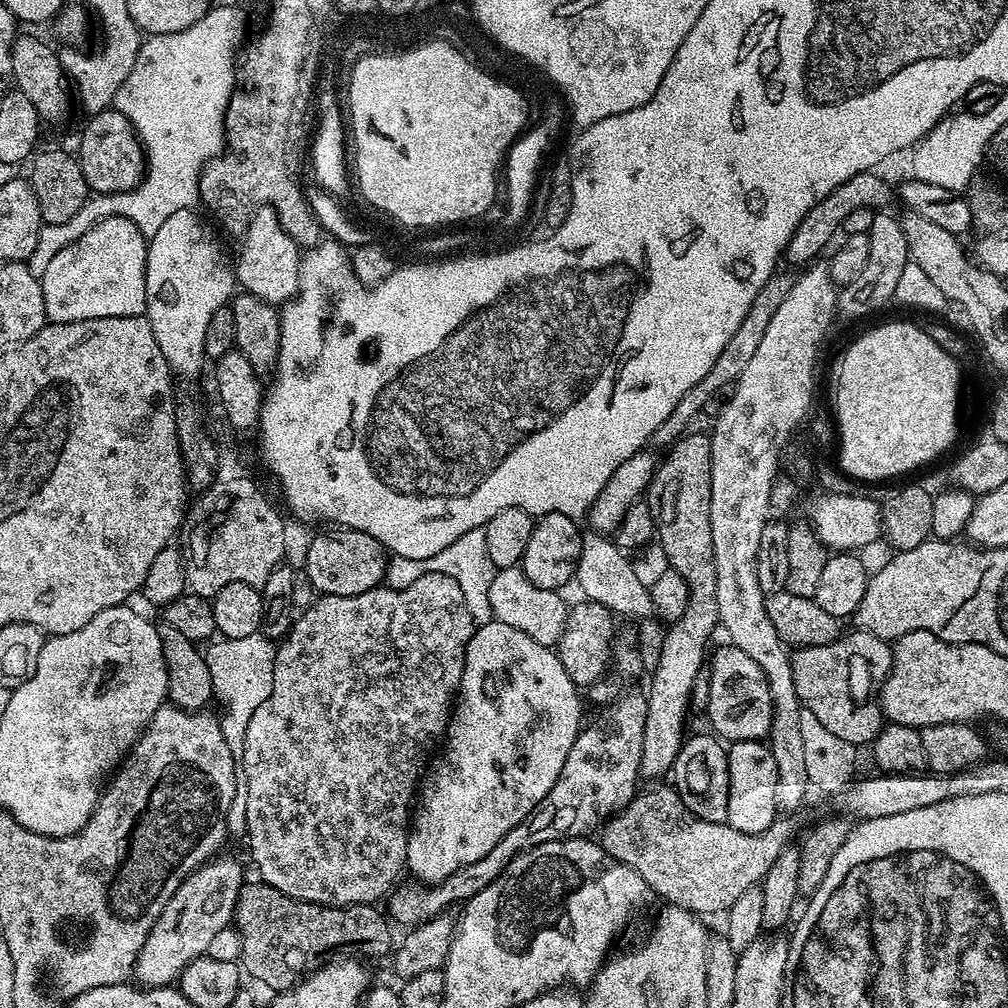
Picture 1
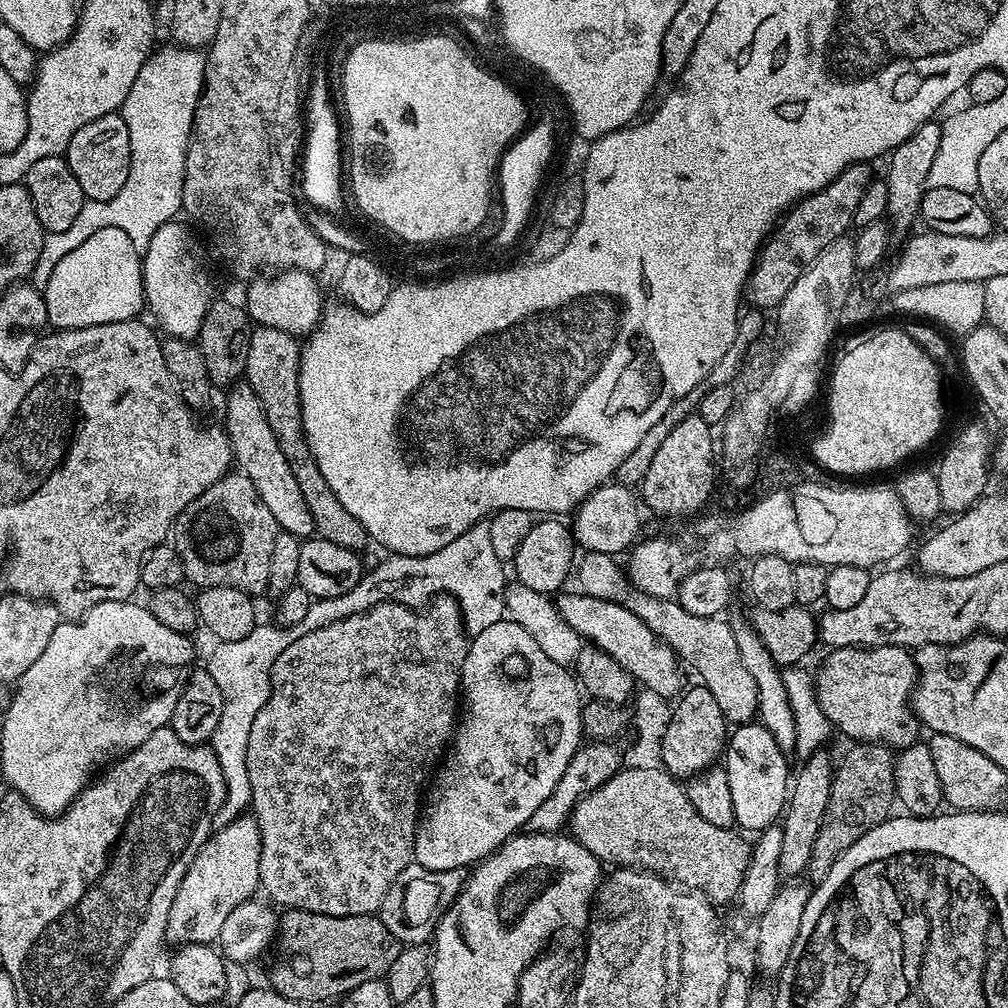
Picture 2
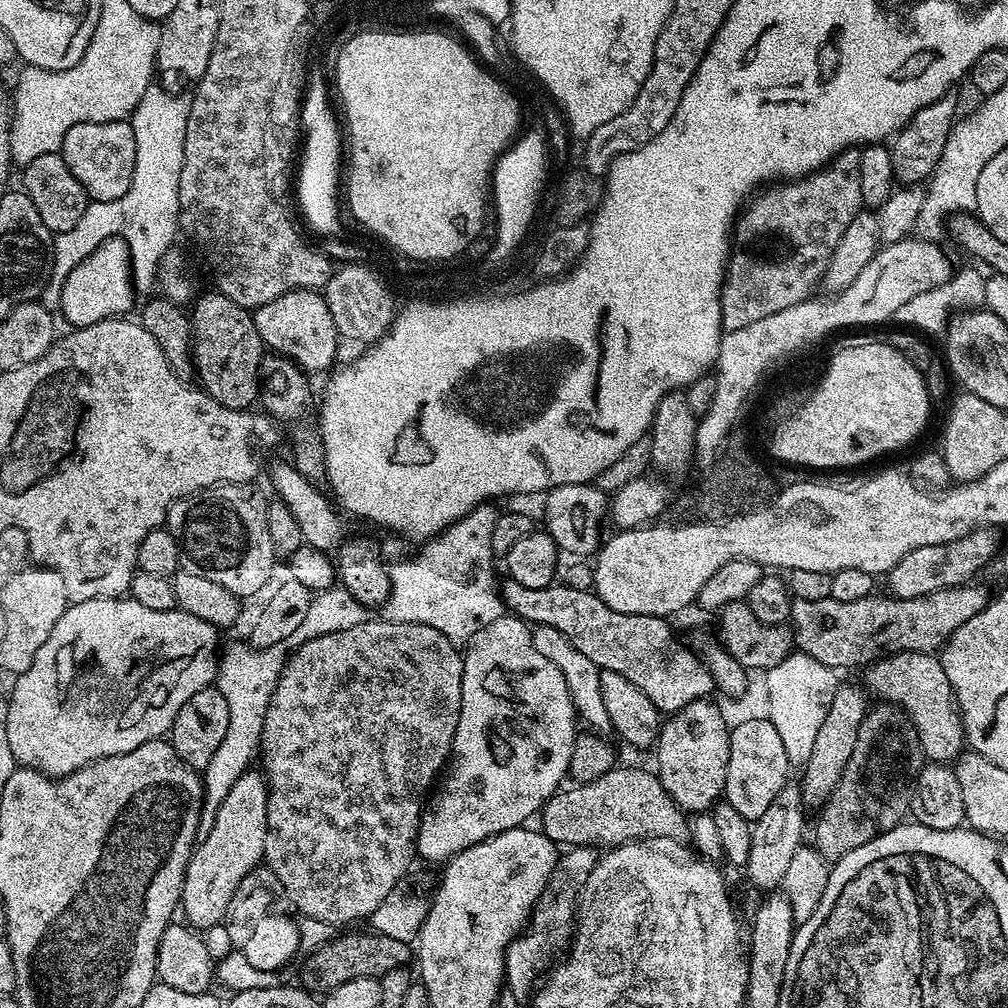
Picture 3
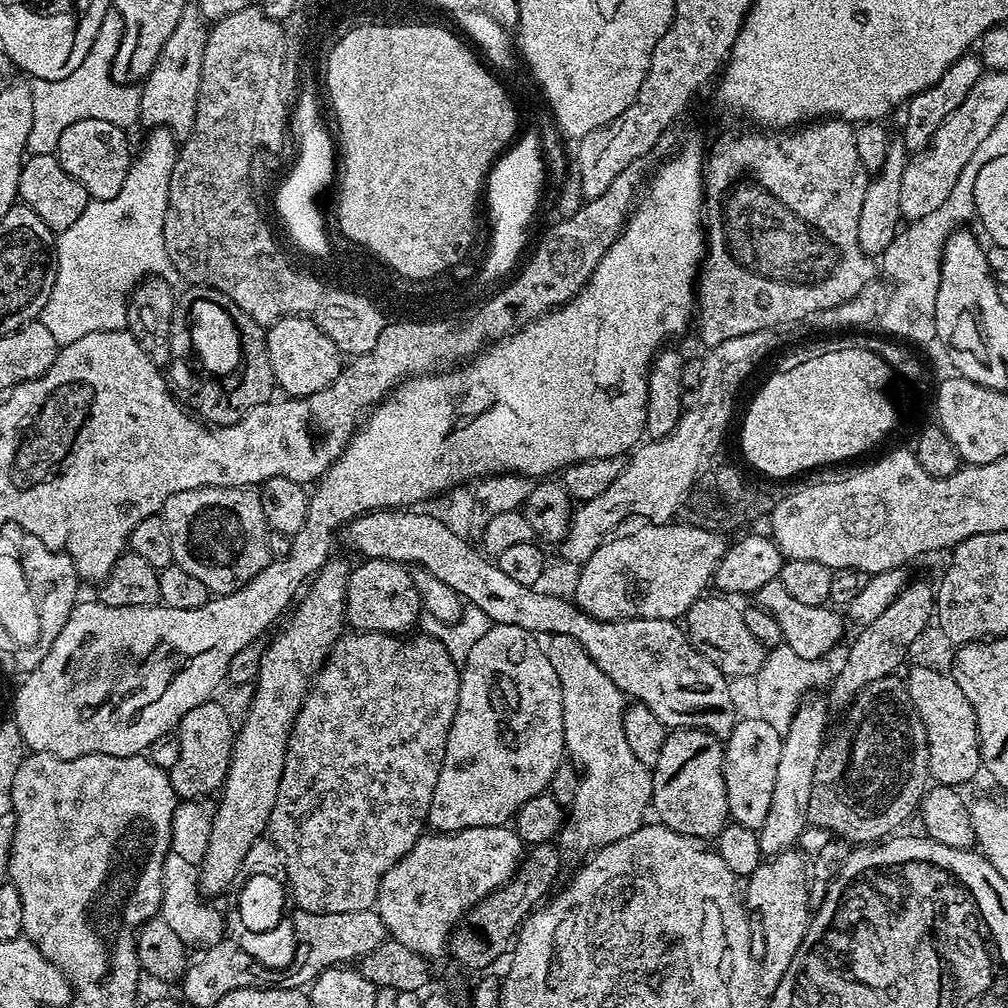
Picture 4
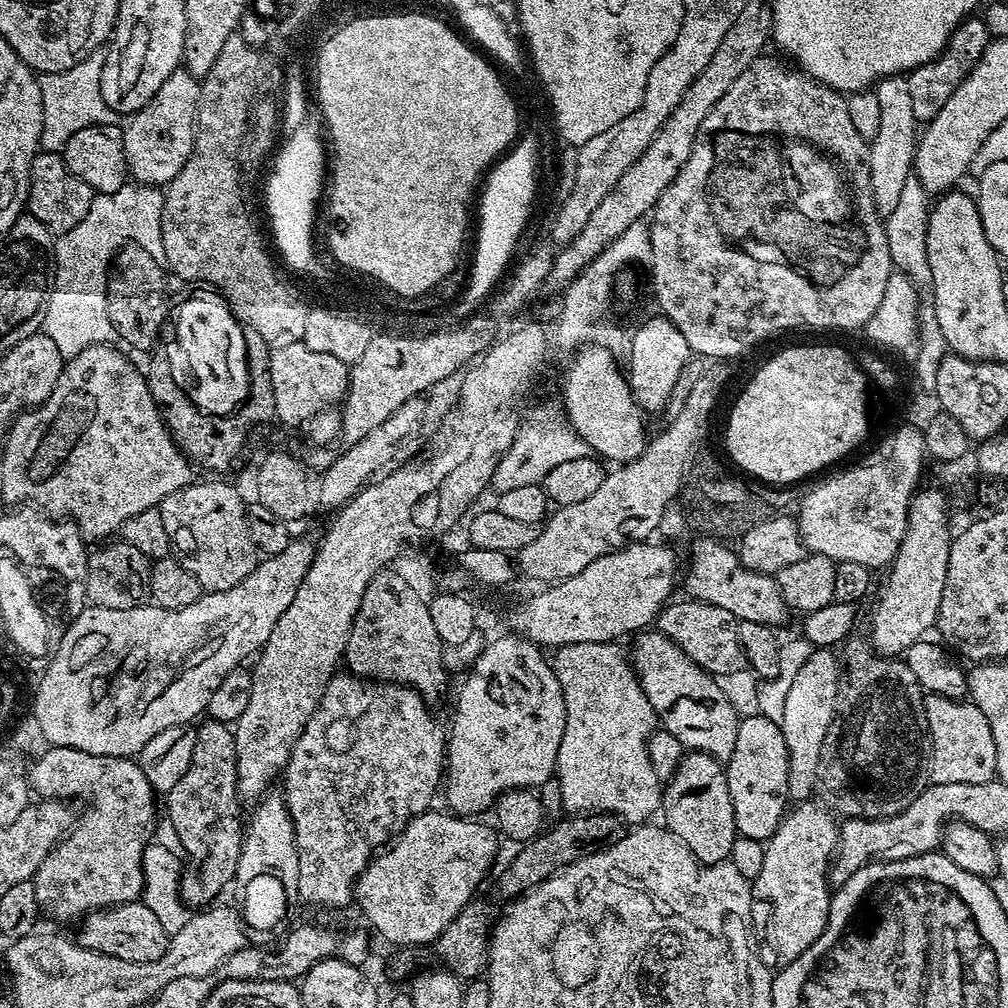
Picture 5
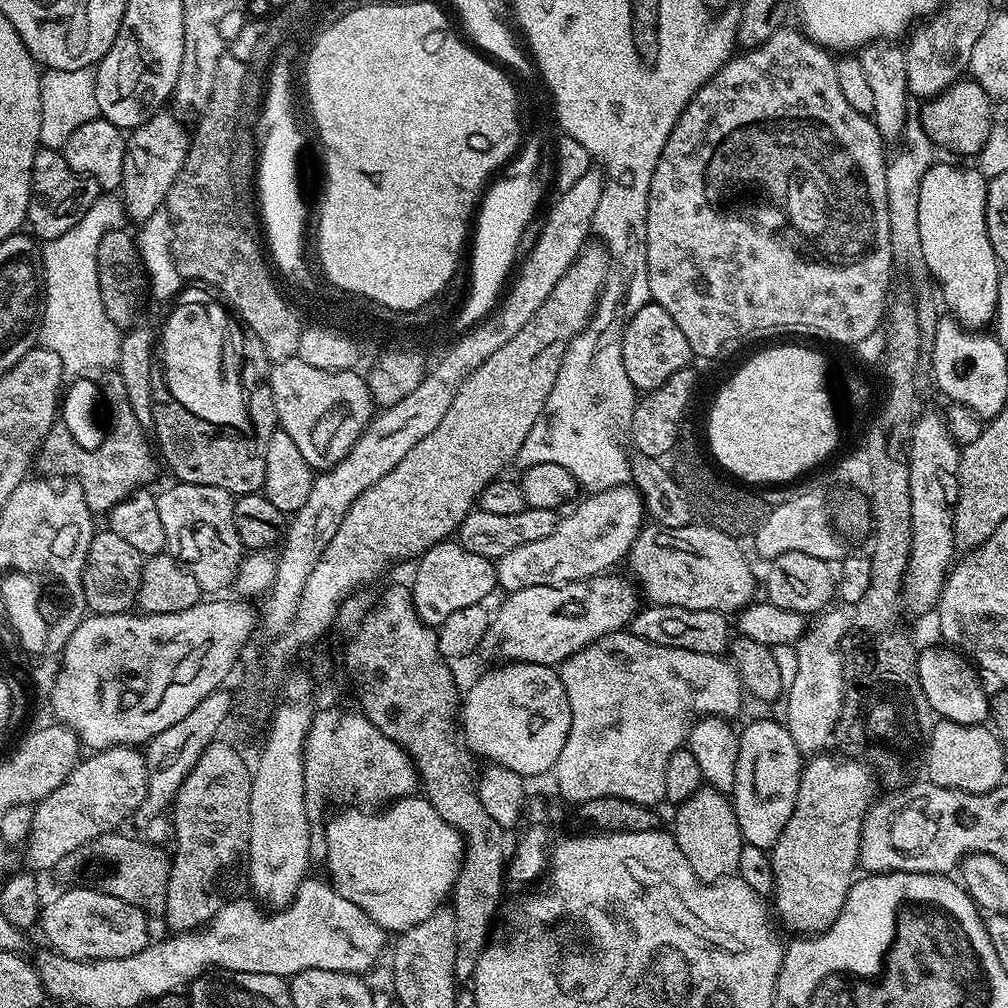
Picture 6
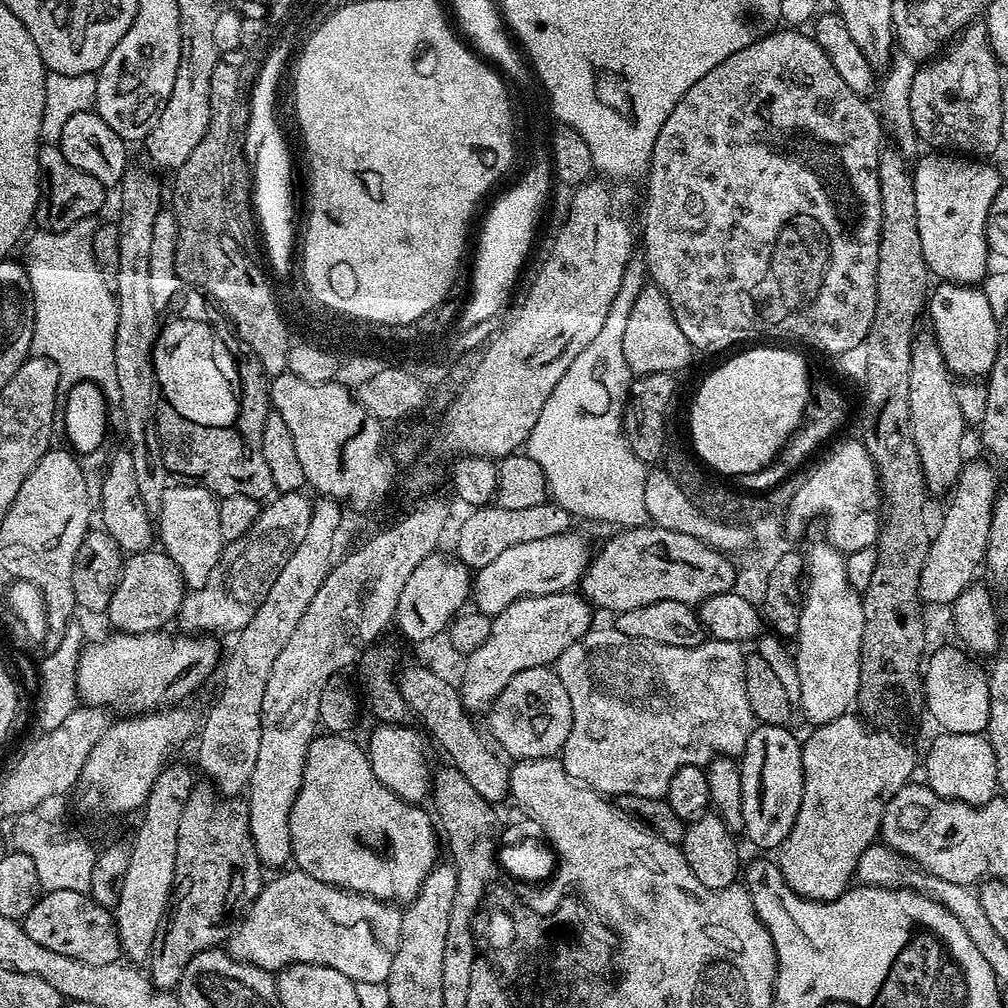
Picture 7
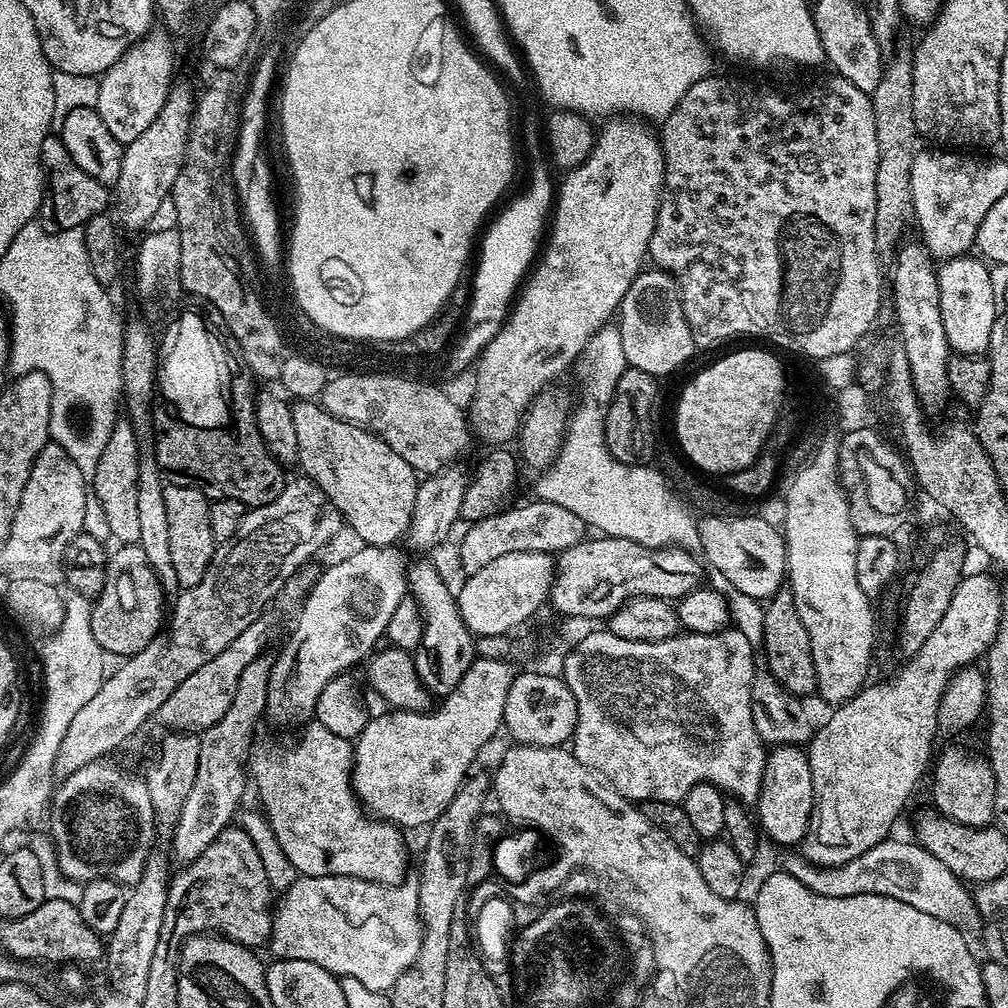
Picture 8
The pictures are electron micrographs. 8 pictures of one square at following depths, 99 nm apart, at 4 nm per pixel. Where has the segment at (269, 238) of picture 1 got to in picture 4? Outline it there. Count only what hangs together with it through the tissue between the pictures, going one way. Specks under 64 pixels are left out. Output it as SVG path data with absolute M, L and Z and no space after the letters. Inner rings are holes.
M307 315L287 316L267 329L270 362L273 363L275 387L285 397L309 396L334 382L342 367L342 354L326 338L315 319Z

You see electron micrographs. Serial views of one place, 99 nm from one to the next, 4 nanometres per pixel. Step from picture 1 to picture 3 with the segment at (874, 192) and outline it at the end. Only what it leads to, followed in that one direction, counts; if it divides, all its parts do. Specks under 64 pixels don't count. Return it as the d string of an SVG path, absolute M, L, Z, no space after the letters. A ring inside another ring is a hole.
M847 148L809 176L773 183L757 191L743 205L734 221L728 267L724 284L720 287L722 325L727 331L742 330L742 326L750 326L750 322L758 322L758 318L766 318L769 314L778 314L778 310L786 310L786 306L794 306L815 293L812 291L824 279L828 259L834 254L834 246L838 246L838 238L842 238L846 226L850 226L850 222L854 222L856 215L862 211L858 190L859 169L860 152L856 148Z

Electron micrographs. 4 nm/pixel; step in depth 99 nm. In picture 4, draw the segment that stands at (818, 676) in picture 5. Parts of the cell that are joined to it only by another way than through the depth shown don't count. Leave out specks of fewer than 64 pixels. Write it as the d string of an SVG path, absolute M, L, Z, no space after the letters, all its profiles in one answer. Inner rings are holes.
M805 699L793 716L788 732L783 735L782 755L778 757L778 775L774 781L774 795L770 798L770 814L758 829L758 844L765 857L777 856L797 847L800 836L809 827L810 786L814 786L814 766L822 750L828 728L830 705L827 699Z

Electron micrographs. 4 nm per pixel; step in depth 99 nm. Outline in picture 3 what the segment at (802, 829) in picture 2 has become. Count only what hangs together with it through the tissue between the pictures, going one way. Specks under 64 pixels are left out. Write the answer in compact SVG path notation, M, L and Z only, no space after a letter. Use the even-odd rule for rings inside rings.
M841 683L834 694L833 702L830 703L822 726L818 727L813 748L802 764L804 773L798 777L800 793L809 809L823 808L834 786L838 786L838 778L842 778L842 770L846 768L846 762L850 762L850 754L854 754L854 742L858 742L858 730L866 711L865 693L861 692L852 684Z

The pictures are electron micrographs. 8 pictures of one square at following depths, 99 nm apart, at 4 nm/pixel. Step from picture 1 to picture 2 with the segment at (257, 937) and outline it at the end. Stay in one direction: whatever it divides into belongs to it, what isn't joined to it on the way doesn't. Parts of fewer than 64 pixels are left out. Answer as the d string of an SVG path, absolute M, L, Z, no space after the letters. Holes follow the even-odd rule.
M290 908L281 911L278 916L278 942L280 938L280 957L272 968L270 987L278 994L291 1000L300 1001L301 1005L320 1004L323 1000L343 997L353 986L371 980L384 980L390 966L394 966L394 958L398 958L402 947L400 941L386 930L379 915L363 916L331 916L330 914L314 914L310 910Z

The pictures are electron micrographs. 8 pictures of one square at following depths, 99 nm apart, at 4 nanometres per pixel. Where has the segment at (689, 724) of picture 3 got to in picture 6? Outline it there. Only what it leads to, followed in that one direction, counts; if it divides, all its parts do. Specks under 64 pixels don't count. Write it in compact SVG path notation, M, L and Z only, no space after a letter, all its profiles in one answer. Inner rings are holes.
M702 786L686 802L677 805L675 812L672 833L695 876L704 884L714 884L735 875L744 843L729 797Z

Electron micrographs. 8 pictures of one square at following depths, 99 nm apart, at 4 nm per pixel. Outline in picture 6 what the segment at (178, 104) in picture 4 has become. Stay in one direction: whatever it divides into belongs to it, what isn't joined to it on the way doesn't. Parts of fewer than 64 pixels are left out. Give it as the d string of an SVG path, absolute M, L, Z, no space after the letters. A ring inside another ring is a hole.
M161 110L142 126L131 129L124 149L124 169L118 189L129 221L143 222L165 207L174 178L184 169L190 143L189 129L184 129L175 111Z

